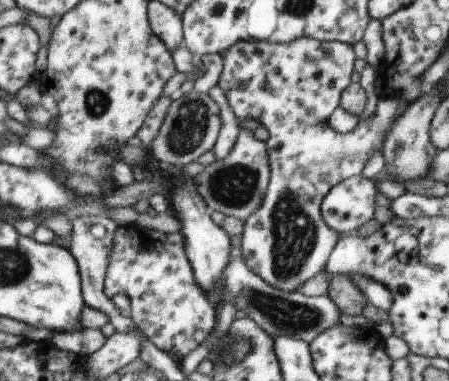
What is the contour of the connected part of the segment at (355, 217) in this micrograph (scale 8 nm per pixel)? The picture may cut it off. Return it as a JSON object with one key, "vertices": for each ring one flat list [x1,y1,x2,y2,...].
{"vertices":[[353,176,339,182,323,198,320,214,324,224,335,233,358,230,374,218,377,183]]}

